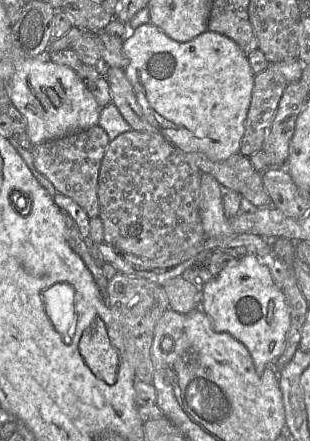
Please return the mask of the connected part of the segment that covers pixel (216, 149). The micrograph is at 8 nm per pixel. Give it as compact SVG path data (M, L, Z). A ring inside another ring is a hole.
M147 23L137 27L122 47L128 60L124 73L133 86L138 103L148 122L169 142L182 151L203 153L213 161L222 161L240 152L255 74L248 56L232 39L207 30L191 41L180 43Z

